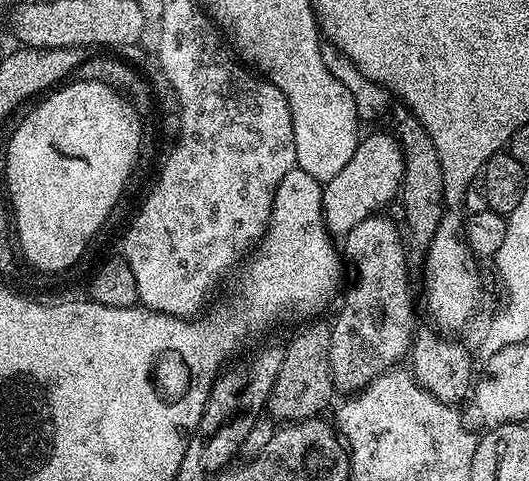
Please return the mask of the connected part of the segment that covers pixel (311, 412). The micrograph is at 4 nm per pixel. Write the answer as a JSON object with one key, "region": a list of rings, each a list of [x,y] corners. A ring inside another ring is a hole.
{"region":[[[327,323],[312,324],[305,332],[300,332],[287,342],[281,369],[274,378],[274,386],[269,392],[266,412],[277,422],[310,420],[321,415],[328,403],[333,403],[334,389],[330,374],[328,348],[332,344],[332,329]]]}

